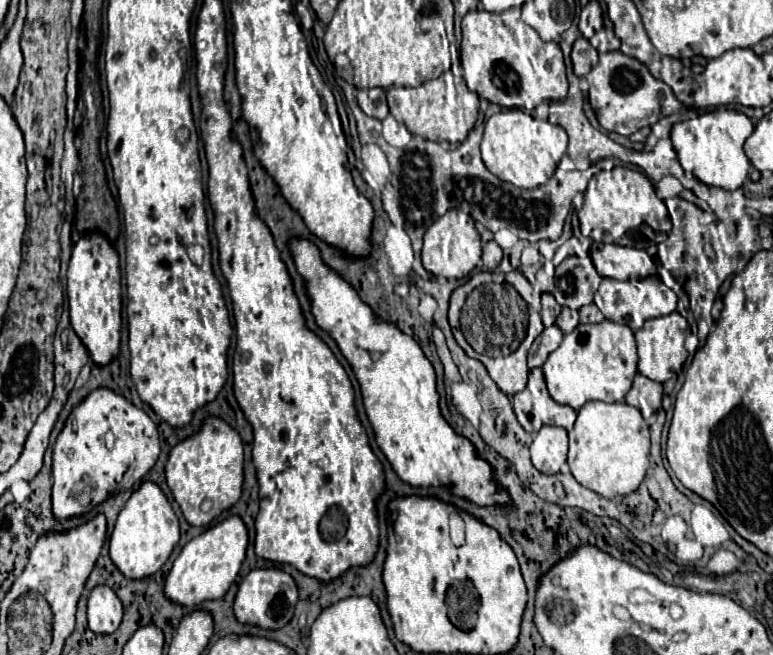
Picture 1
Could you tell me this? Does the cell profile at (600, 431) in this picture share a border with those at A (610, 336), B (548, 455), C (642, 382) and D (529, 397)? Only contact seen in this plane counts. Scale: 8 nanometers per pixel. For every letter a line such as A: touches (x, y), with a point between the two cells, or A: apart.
A: touches (599, 400)
B: touches (567, 448)
C: touches (635, 407)
D: touches (574, 421)

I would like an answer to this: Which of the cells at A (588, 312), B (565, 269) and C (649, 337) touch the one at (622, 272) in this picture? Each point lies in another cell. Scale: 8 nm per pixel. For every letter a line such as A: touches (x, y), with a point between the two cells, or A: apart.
A: apart
B: touches (595, 266)
C: apart

